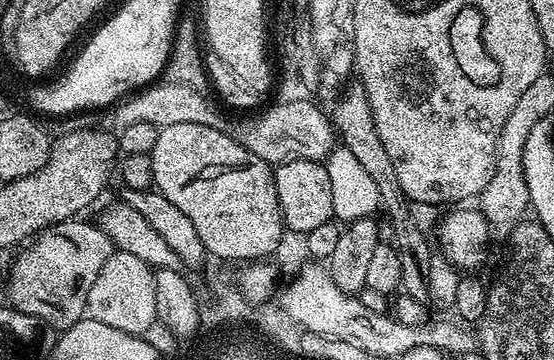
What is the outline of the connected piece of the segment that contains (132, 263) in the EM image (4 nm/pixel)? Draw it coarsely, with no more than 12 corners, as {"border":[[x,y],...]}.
{"border":[[115,250],[90,279],[87,318],[131,337],[157,324],[153,270]]}

